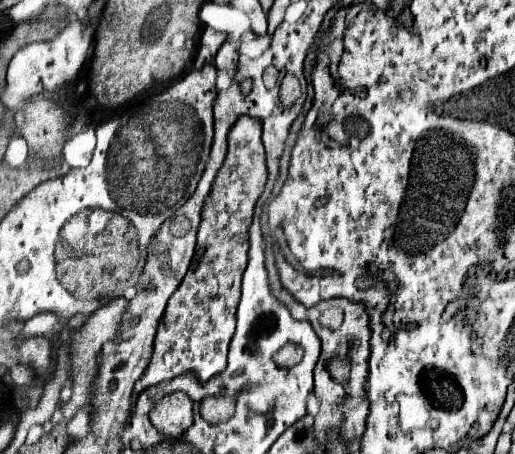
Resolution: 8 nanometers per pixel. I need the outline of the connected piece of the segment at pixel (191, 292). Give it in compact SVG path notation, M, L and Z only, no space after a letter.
M241 116L229 132L229 152L225 164L219 170L213 190L203 206L197 246L205 252L201 258L193 260L181 284L169 298L155 336L153 358L145 374L135 384L133 396L139 396L141 390L171 380L183 372L197 372L197 378L205 382L225 370L229 342L237 322L241 276L247 266L249 224L265 182L267 164L261 142L261 124L255 118Z

